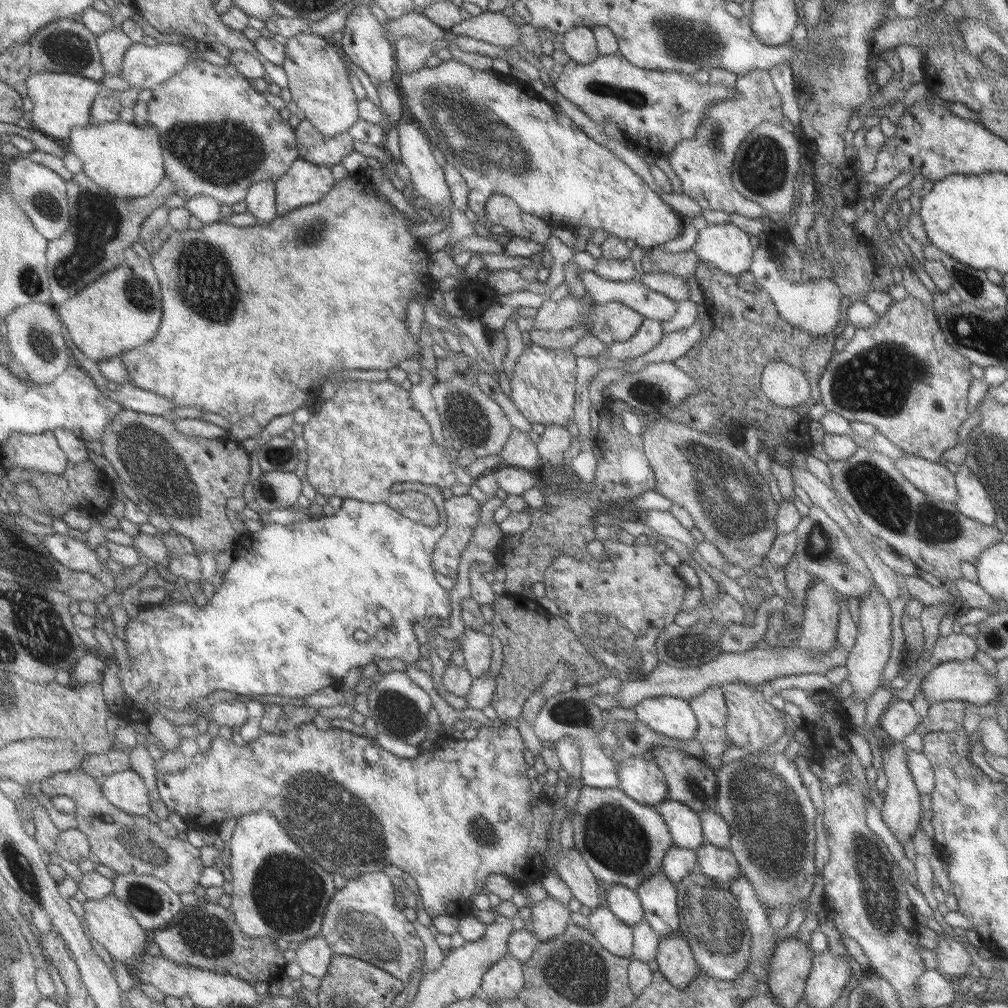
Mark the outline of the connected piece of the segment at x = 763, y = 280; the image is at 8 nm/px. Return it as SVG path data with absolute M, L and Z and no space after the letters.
M761 246L753 249L753 258L748 267L748 274L752 277L755 286L764 291L772 301L777 315L790 324L813 337L831 337L831 331L839 320L841 308L841 294L838 287L829 280L817 278L800 284L792 284L784 280L771 259L769 250Z

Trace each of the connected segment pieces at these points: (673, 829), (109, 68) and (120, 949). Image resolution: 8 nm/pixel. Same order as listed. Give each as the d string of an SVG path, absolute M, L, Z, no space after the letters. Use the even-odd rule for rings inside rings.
M667 800L655 808L667 826L672 846L695 850L703 843L699 816L687 806Z
M113 28L98 36L101 60L106 73L120 77L123 63L125 63L125 53L133 43L133 39L125 34L122 28Z
M114 895L105 896L102 900L88 900L83 906L90 936L103 946L113 959L133 969L146 952L149 940L147 929L140 925L132 911Z

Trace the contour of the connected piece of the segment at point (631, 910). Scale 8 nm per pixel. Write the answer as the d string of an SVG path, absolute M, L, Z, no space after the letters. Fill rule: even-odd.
M622 885L607 886L605 906L621 922L633 927L642 918L642 908L634 891Z

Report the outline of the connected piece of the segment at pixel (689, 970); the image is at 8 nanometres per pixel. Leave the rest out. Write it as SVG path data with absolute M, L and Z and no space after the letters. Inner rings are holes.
M678 932L658 941L654 959L657 962L657 971L677 990L685 990L699 972L689 945Z

